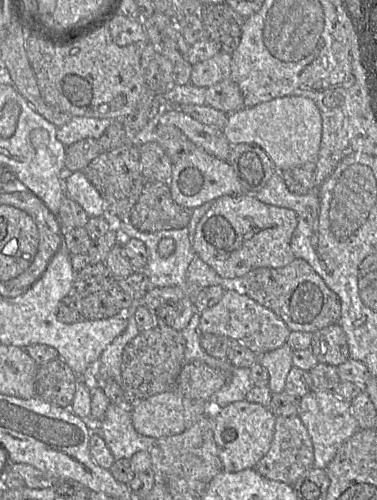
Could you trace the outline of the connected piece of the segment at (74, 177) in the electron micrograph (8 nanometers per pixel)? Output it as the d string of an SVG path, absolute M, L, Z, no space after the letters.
M83 171L71 173L64 182L64 192L66 196L78 203L90 218L106 215L104 200Z

